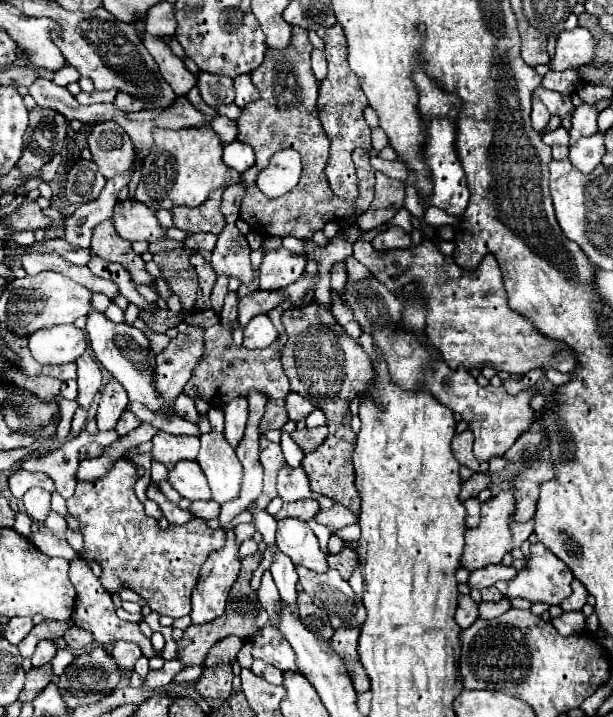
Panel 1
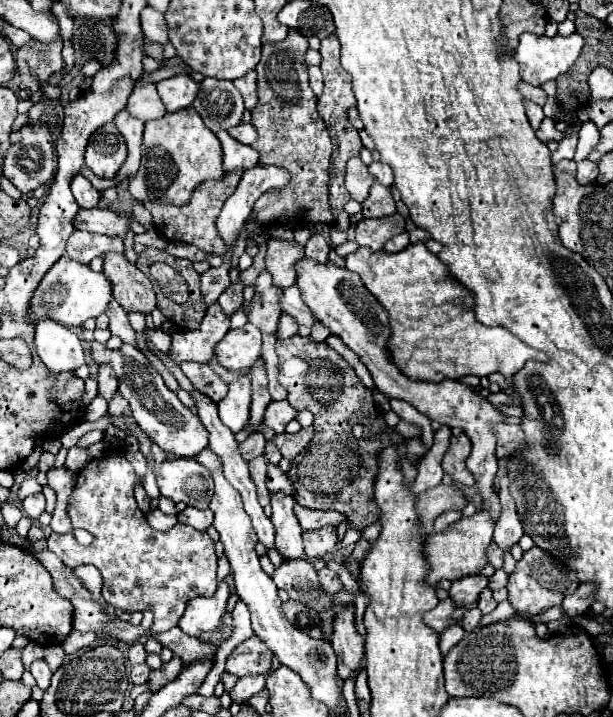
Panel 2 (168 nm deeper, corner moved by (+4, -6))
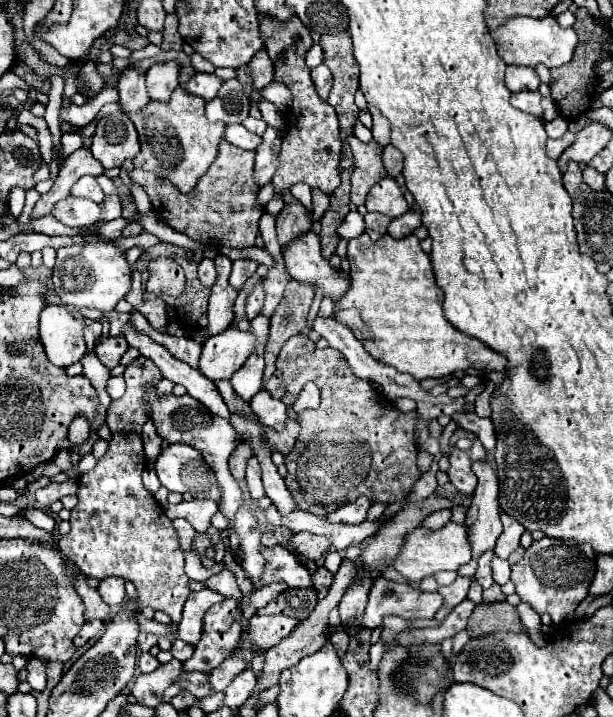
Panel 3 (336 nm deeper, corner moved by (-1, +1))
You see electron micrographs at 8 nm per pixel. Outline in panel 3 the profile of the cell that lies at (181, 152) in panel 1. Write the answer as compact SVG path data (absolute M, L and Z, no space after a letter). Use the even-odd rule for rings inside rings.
M178 86L168 102L150 100L142 112L130 114L142 144L142 150L134 158L134 166L172 180L172 184L184 194L190 192L216 160L218 144L226 128L224 122L208 122L204 116L204 106L204 98Z

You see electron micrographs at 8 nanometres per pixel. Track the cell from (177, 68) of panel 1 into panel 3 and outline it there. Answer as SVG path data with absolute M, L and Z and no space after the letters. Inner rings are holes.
M196 74L182 88L192 92L192 94L202 96L208 102L208 100L214 100L218 96L218 90L222 84L224 84L224 80L220 80L216 74Z

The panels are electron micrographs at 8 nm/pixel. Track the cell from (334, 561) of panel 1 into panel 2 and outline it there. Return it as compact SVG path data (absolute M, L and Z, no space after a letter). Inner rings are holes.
M321 569L319 571L319 577L321 577L321 583L325 585L325 591L341 591L341 581L339 581L339 577L337 577L337 573L335 571L331 571L331 569Z

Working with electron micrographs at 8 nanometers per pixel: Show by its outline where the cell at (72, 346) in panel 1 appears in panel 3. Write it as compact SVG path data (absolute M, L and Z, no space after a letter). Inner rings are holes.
M48 304L40 314L40 342L54 366L68 368L86 354L82 322L66 306Z

